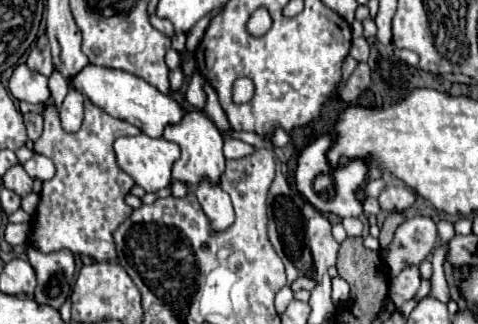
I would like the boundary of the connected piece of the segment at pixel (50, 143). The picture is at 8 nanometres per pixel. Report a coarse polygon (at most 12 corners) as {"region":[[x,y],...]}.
{"region":[[85,102],[79,132],[43,110],[55,162],[31,224],[39,252],[115,260],[135,186],[113,142],[141,134]]}

